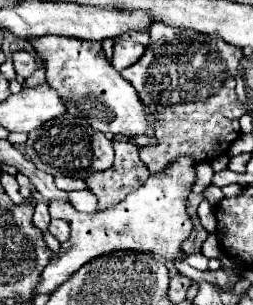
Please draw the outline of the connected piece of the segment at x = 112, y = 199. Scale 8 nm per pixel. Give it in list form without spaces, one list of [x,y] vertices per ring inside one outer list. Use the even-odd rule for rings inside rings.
[[[113,140],[115,160],[109,170],[95,172],[87,180],[87,188],[97,196],[97,212],[119,204],[129,192],[143,186],[149,178],[147,166],[139,158],[139,148],[133,142]]]

